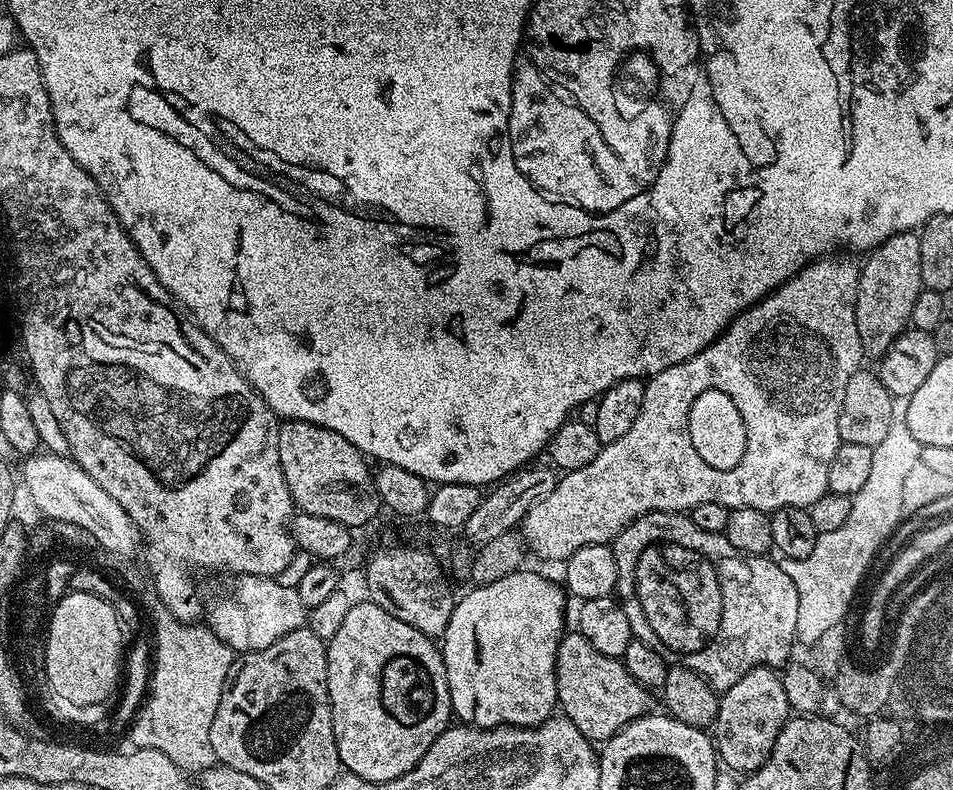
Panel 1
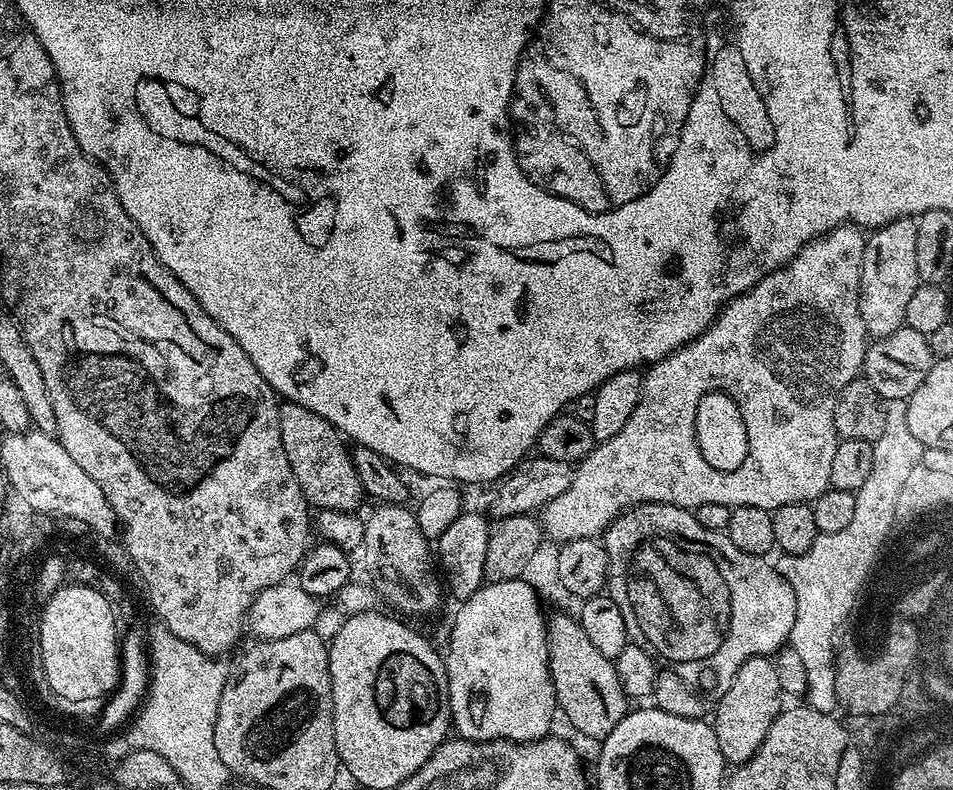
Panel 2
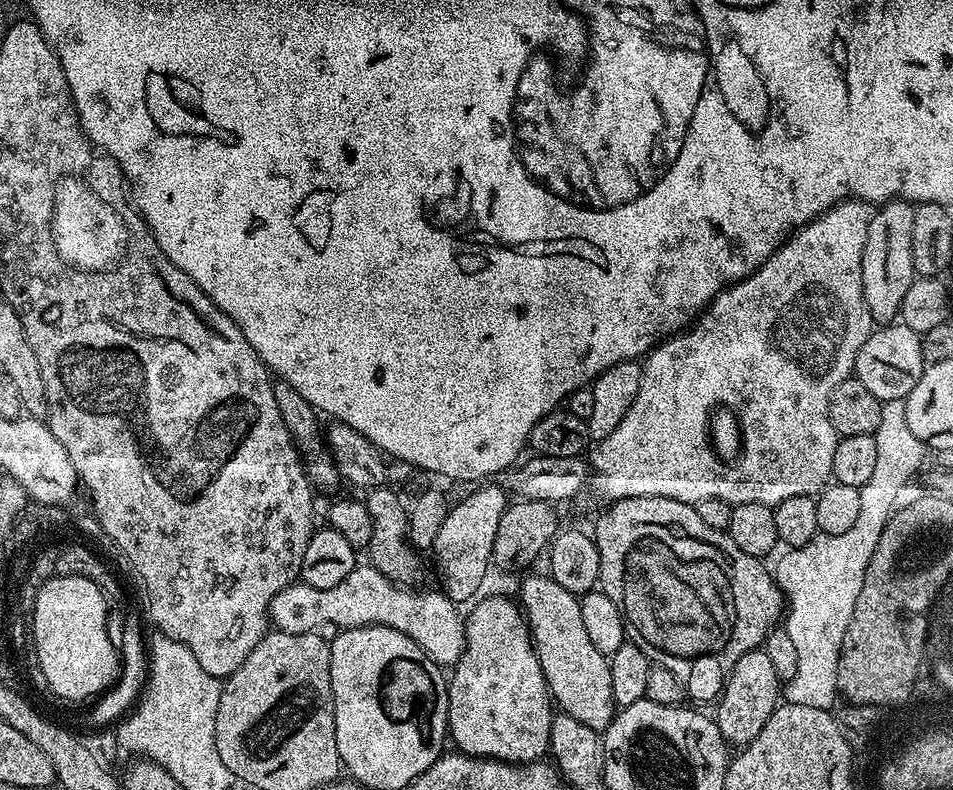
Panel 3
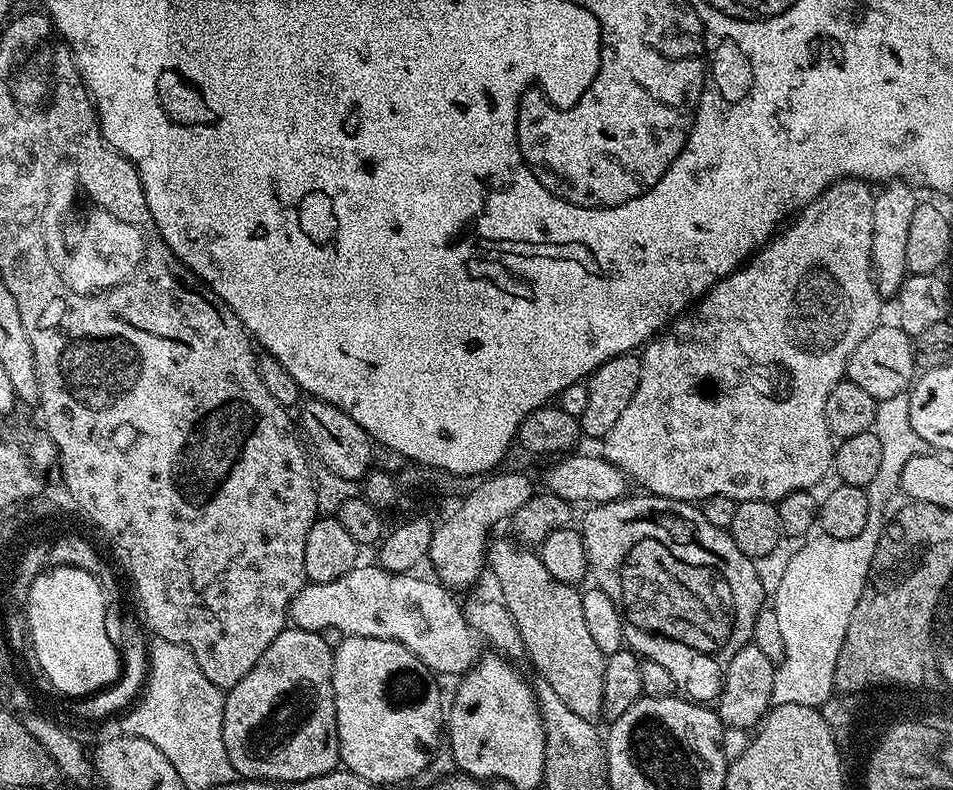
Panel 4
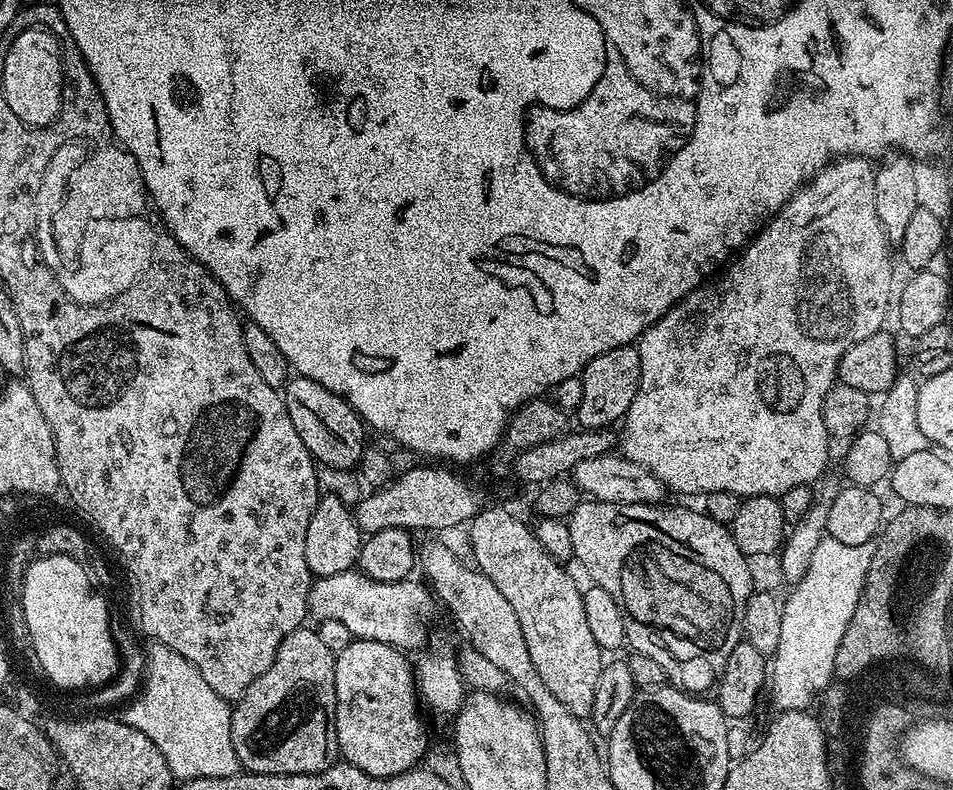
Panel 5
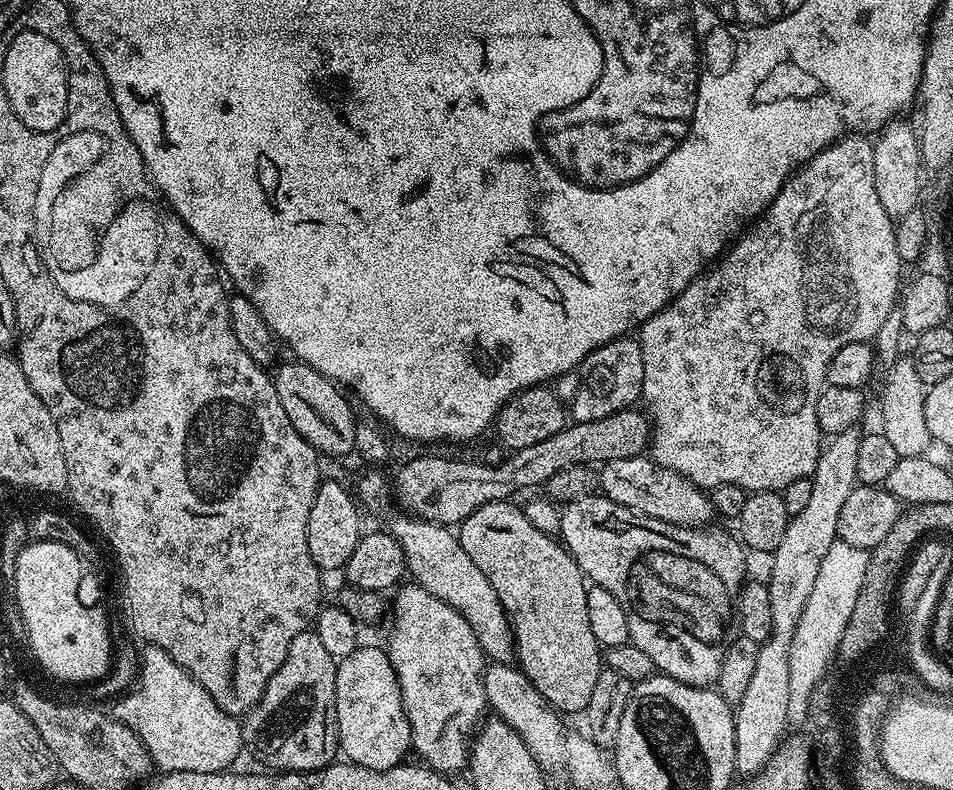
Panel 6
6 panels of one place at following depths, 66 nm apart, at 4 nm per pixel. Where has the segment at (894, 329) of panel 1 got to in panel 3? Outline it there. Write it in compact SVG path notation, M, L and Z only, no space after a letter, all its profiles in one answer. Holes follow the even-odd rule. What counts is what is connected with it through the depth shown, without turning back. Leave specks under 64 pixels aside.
M890 200L868 217L866 246L862 250L862 286L873 321L883 326L899 317L902 298L918 277L914 270L914 214L916 205L907 200Z

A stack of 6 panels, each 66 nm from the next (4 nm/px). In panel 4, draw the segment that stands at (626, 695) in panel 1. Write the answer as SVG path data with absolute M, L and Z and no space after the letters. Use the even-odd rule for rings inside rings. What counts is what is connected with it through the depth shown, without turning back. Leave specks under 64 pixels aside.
M493 539L487 549L486 564L496 575L499 595L518 626L527 659L532 659L538 675L554 686L558 698L562 698L578 718L595 721L602 710L602 674L606 657L586 631L582 595L573 585L558 582L531 547L512 540Z

